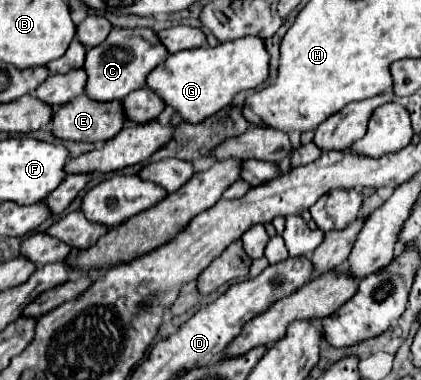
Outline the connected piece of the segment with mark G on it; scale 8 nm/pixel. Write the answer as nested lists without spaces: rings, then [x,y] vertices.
[[[244,36],[232,42],[222,42],[214,48],[200,46],[184,52],[170,54],[164,64],[158,64],[146,78],[146,86],[162,98],[166,106],[172,106],[184,122],[200,124],[220,108],[228,106],[232,98],[242,90],[252,90],[268,78],[270,56],[262,40]]]

